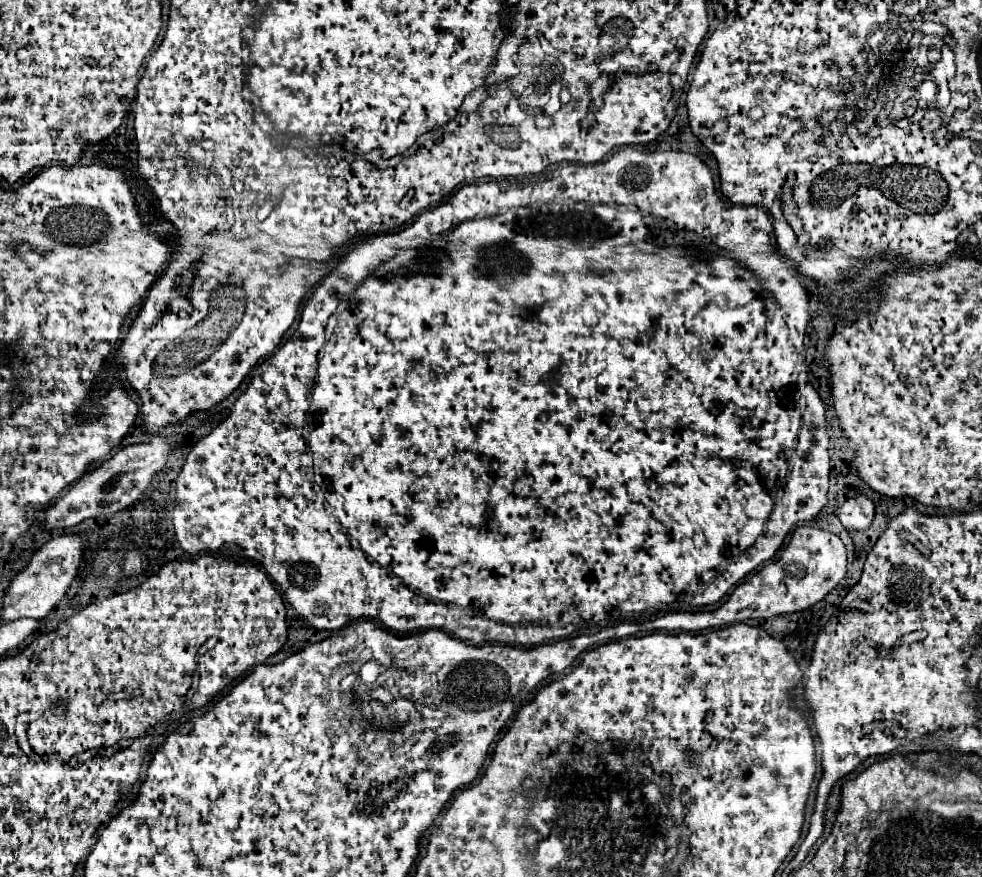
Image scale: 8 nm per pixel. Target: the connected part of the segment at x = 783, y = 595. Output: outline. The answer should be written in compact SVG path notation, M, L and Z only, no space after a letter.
M798 527L790 543L784 547L780 557L762 567L756 575L740 583L728 601L724 601L716 611L700 613L668 613L656 621L642 623L642 631L704 631L718 629L738 621L748 619L768 619L776 615L788 615L804 611L818 601L822 601L846 575L846 549L838 535L816 529L816 527Z

